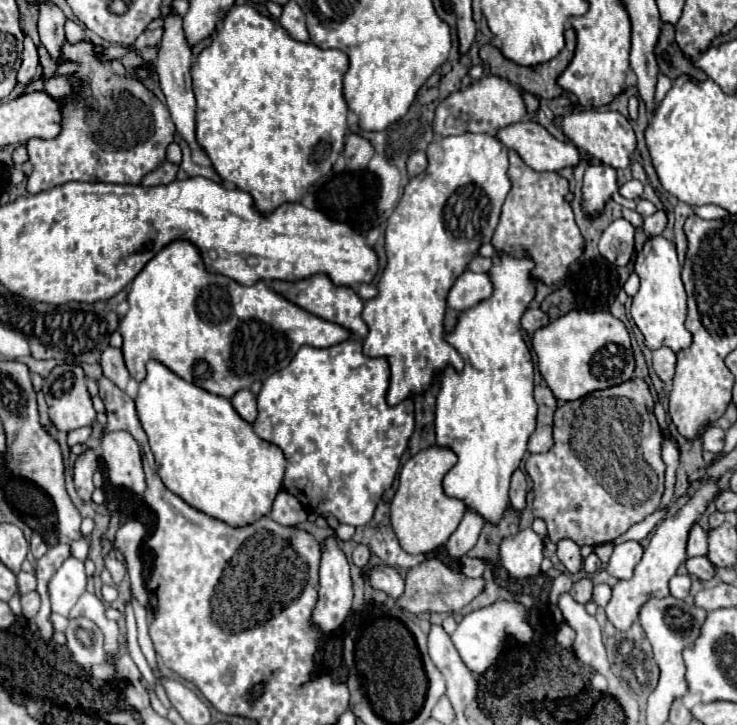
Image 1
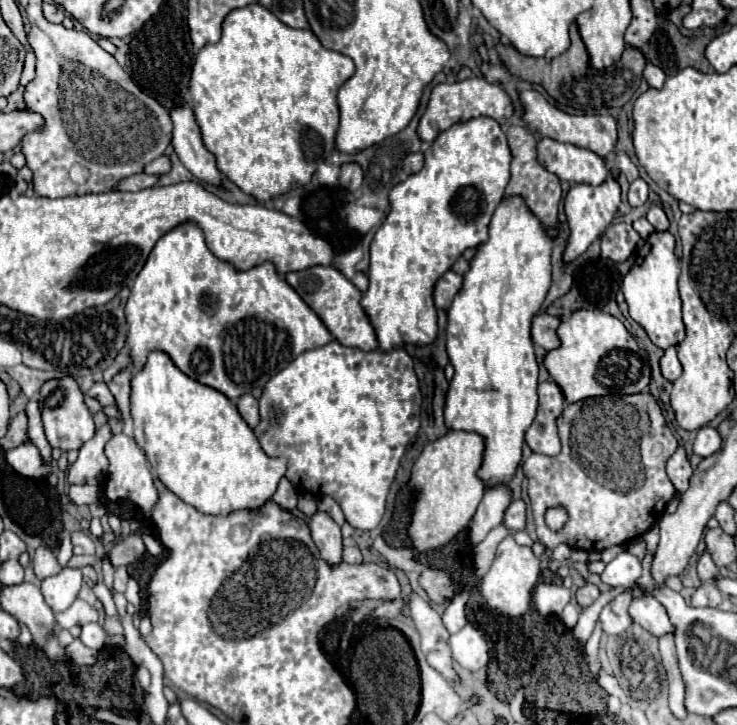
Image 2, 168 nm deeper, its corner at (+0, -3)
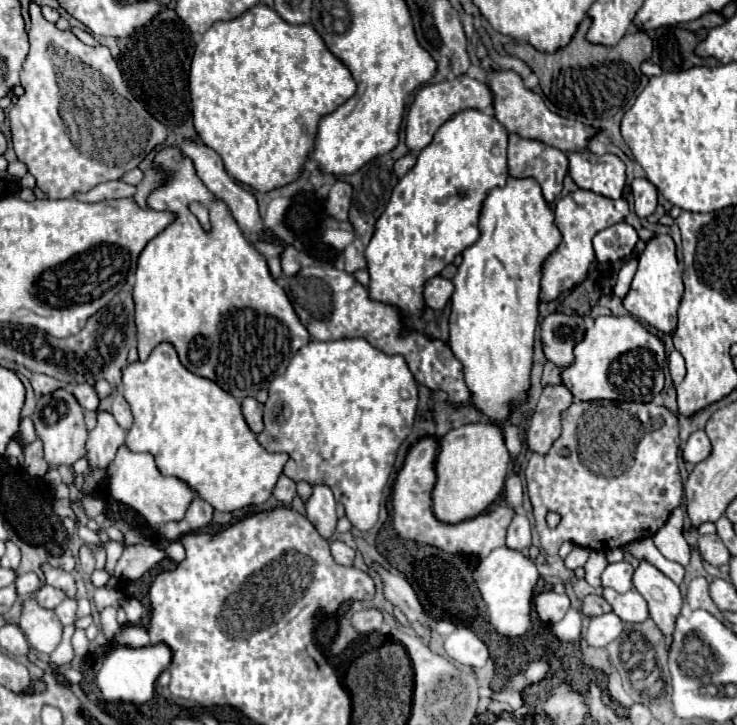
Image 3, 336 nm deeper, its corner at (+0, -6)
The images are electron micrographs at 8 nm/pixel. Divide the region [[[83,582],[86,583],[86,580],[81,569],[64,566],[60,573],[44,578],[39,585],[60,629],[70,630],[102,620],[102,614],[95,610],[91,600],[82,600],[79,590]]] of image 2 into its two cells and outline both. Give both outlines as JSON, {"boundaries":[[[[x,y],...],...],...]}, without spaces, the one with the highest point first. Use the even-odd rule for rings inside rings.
{"boundaries":[[[[62,567],[60,573],[44,578],[39,587],[54,615],[67,610],[78,596],[81,584],[86,583],[81,569]]],[[[78,596],[67,610],[56,614],[56,623],[60,629],[70,630],[74,627],[82,627],[87,623],[101,622],[102,614],[95,610],[91,600],[85,602],[82,598],[83,596]]]]}

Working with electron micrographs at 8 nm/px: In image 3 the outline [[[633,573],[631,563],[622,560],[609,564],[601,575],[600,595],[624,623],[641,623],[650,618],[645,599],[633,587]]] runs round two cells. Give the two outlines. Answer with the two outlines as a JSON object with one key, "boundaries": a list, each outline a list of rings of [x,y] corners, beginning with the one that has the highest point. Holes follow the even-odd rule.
{"boundaries":[[[[625,560],[609,564],[601,575],[601,587],[609,587],[619,591],[619,593],[626,593],[626,591],[634,588],[632,582],[633,573],[634,568],[631,563]]],[[[609,587],[601,588],[600,595],[611,605],[612,613],[615,613],[624,623],[641,623],[650,618],[645,599],[635,588],[626,593],[619,593]]]]}

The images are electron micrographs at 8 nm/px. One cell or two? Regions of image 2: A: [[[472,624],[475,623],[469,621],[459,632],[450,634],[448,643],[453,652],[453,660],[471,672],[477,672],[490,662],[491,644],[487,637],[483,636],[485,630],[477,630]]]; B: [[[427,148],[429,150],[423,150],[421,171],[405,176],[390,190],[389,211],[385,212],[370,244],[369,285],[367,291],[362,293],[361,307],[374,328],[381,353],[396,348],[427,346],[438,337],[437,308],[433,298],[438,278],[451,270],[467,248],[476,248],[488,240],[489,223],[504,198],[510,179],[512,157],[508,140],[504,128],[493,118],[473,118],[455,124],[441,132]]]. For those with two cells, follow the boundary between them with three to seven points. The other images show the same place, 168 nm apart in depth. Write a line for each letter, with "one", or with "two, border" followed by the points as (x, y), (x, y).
A: one
B: one

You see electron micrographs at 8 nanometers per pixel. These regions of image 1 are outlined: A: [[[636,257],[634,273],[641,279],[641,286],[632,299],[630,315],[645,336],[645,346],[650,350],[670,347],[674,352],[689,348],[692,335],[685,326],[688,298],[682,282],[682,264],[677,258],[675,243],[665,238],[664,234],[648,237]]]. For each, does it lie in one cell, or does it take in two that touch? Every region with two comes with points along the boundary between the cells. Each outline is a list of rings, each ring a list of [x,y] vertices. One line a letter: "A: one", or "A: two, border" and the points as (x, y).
A: one

